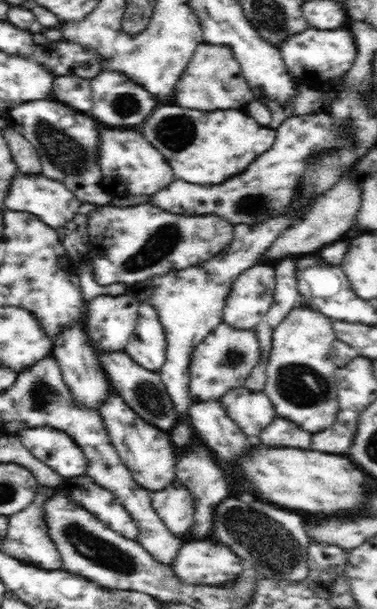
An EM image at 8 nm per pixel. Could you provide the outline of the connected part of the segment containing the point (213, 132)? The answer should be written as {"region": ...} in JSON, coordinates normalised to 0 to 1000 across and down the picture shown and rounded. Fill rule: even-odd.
{"region":[[[430,172],[387,195],[387,202],[377,205],[377,222],[443,261],[472,294],[488,294],[499,300],[578,304],[642,284],[658,274],[658,268],[679,261],[679,255],[711,248],[729,233],[732,213],[692,207],[645,179],[509,182],[472,172]]]}

